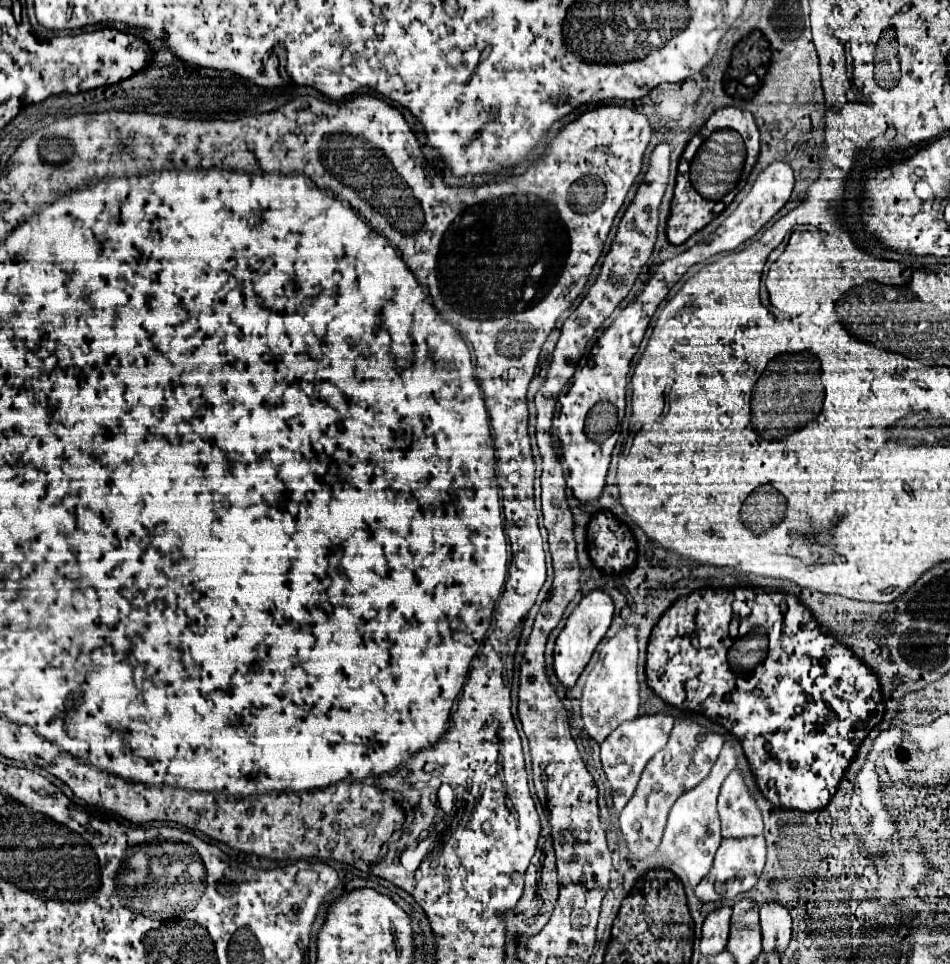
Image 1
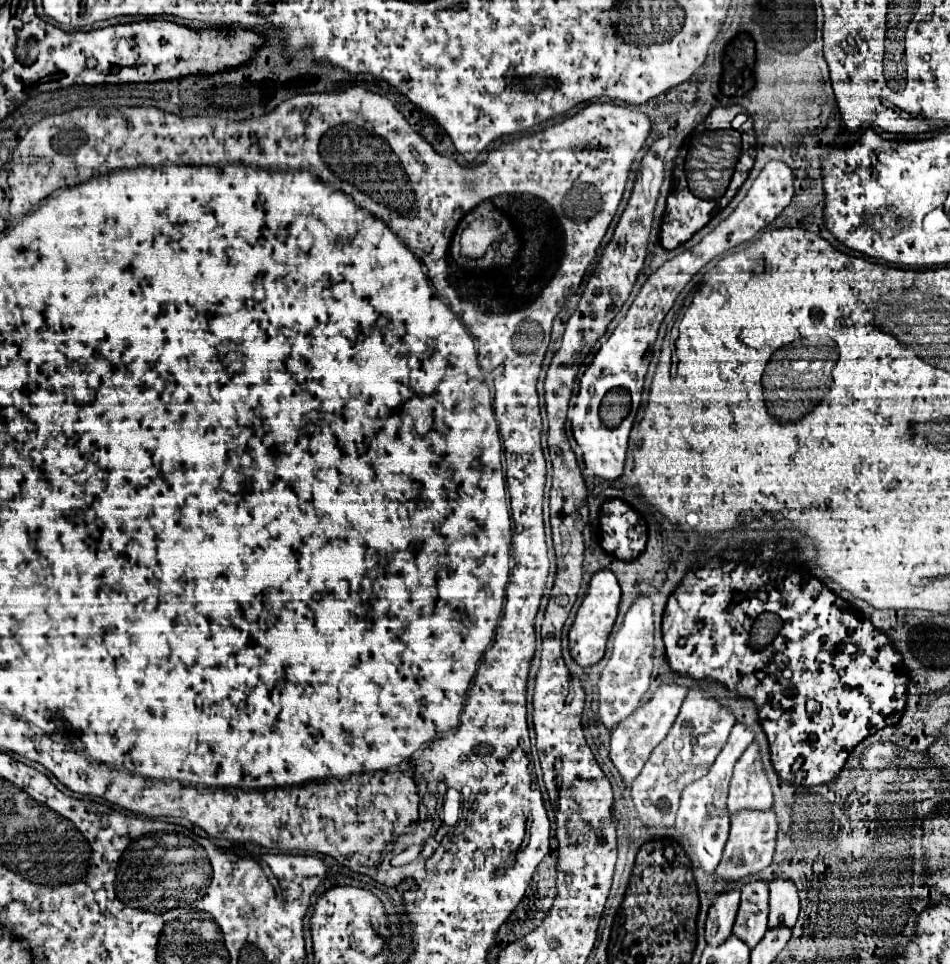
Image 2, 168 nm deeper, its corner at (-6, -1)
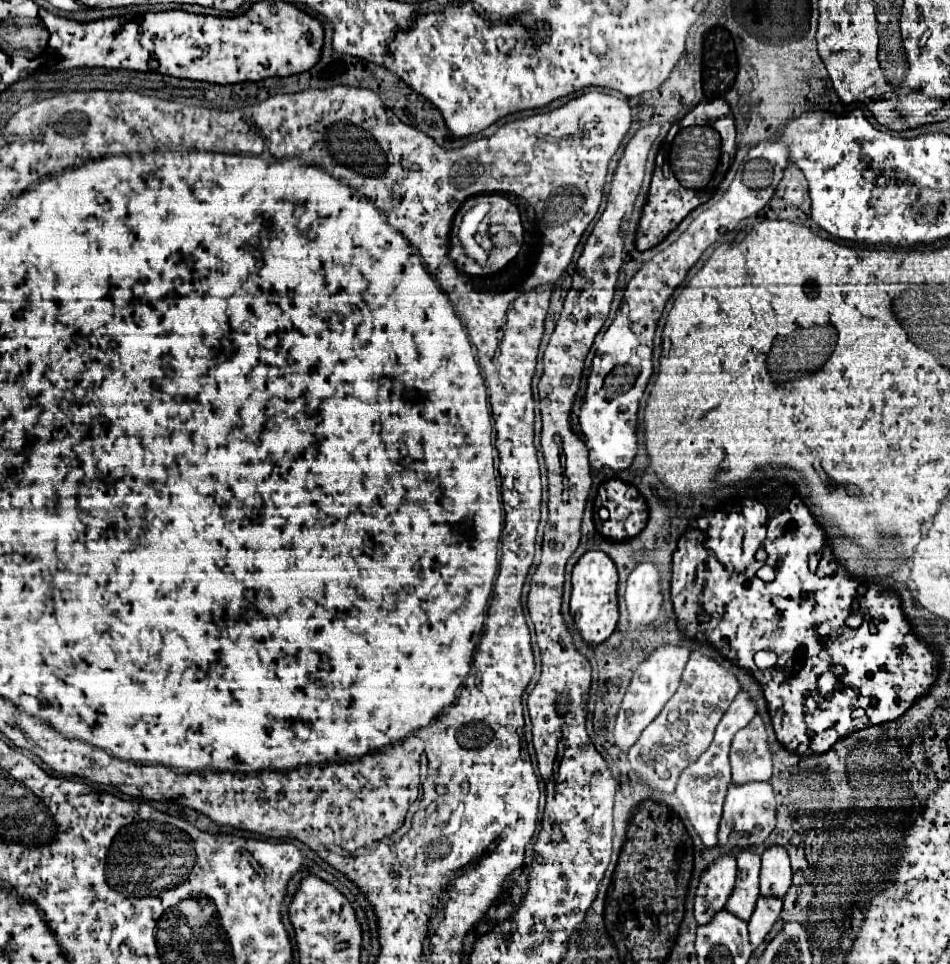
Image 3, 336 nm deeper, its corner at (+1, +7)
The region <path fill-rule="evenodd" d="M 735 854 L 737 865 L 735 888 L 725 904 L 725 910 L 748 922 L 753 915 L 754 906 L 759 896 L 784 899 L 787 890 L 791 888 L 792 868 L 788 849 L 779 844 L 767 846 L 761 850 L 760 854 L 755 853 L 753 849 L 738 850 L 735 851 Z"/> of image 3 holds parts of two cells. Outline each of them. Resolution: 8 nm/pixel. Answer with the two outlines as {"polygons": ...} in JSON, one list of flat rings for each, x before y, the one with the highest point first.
{"polygons":[[[772,844,761,850,760,857,760,896,783,900,792,883,788,849,779,844]],[[753,849,738,850,735,854,737,865,735,888,725,904,725,910,748,922,760,896,762,860,760,854,755,853]]]}

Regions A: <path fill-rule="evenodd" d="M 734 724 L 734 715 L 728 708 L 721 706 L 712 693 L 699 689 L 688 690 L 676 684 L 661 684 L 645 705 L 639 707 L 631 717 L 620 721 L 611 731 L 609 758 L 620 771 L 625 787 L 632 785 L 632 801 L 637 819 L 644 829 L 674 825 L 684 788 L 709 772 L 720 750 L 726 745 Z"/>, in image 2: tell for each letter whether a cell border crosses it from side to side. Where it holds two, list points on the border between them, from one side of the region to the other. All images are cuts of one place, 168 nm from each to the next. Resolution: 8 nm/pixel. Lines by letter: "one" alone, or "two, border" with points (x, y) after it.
A: two, border (687, 689), (670, 730), (644, 762), (639, 775), (632, 784)

